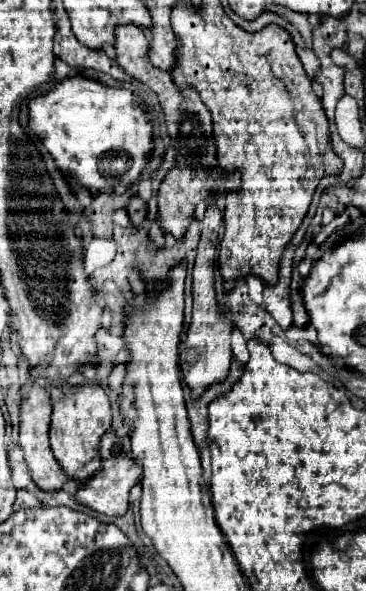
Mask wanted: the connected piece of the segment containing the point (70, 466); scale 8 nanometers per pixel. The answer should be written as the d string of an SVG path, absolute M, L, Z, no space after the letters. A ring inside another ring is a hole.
M80 385L72 389L76 391L66 393L66 401L54 401L50 445L56 461L62 465L66 475L76 483L84 483L100 471L100 439L112 427L112 411L104 389L94 385Z

